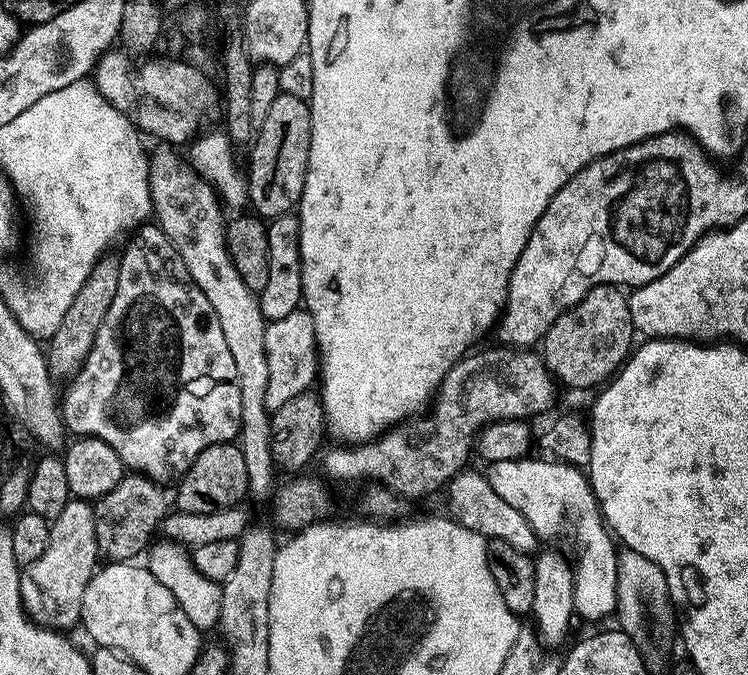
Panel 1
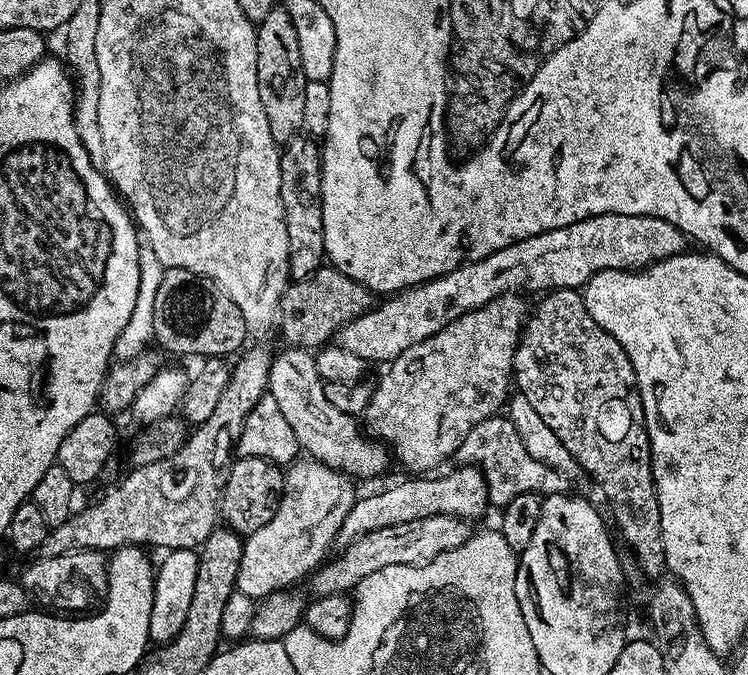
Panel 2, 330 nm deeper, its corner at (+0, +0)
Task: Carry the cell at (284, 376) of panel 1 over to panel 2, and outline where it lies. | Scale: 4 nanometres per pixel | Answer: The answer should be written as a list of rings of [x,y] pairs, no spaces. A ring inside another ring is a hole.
[[[613,212],[601,216],[591,216],[585,220],[574,222],[570,226],[562,226],[558,230],[534,234],[530,238],[514,242],[486,258],[465,262],[444,276],[428,280],[415,288],[405,288],[403,292],[395,293],[391,298],[385,299],[388,300],[385,304],[377,303],[371,310],[354,318],[345,328],[341,328],[338,333],[338,344],[339,347],[350,350],[350,354],[362,358],[365,362],[372,362],[372,360],[391,362],[397,360],[406,350],[410,350],[410,346],[418,346],[418,342],[430,338],[430,334],[438,334],[438,330],[442,330],[462,314],[486,306],[486,302],[499,296],[529,294],[528,292],[547,294],[555,292],[557,288],[580,290],[594,274],[606,270],[634,272],[641,268],[648,268],[660,260],[678,256],[685,251],[685,248],[684,233],[679,232],[674,225],[662,218],[627,216]]]

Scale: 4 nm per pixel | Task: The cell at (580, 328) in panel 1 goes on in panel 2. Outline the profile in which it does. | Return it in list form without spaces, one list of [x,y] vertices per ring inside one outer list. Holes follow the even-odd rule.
[[[557,288],[555,292],[547,293],[541,300],[544,301],[537,308],[531,309],[524,331],[520,334],[520,345],[516,347],[516,357],[512,363],[515,387],[520,387],[517,388],[519,395],[524,396],[526,402],[530,402],[530,406],[534,406],[534,410],[538,410],[542,422],[546,422],[546,426],[550,426],[550,430],[554,430],[554,434],[558,434],[558,442],[562,442],[562,446],[566,446],[566,450],[570,450],[570,454],[574,454],[574,458],[580,463],[585,473],[596,479],[597,486],[604,491],[605,498],[612,503],[612,520],[616,523],[616,528],[620,531],[625,546],[636,555],[637,566],[648,576],[665,575],[666,554],[662,542],[662,522],[660,521],[660,507],[656,497],[656,483],[652,477],[652,447],[648,441],[648,431],[644,425],[644,411],[640,401],[640,389],[636,387],[636,372],[632,369],[632,357],[626,354],[624,347],[607,330],[598,326],[598,322],[594,322],[590,310],[586,310],[583,295],[577,289]]]

